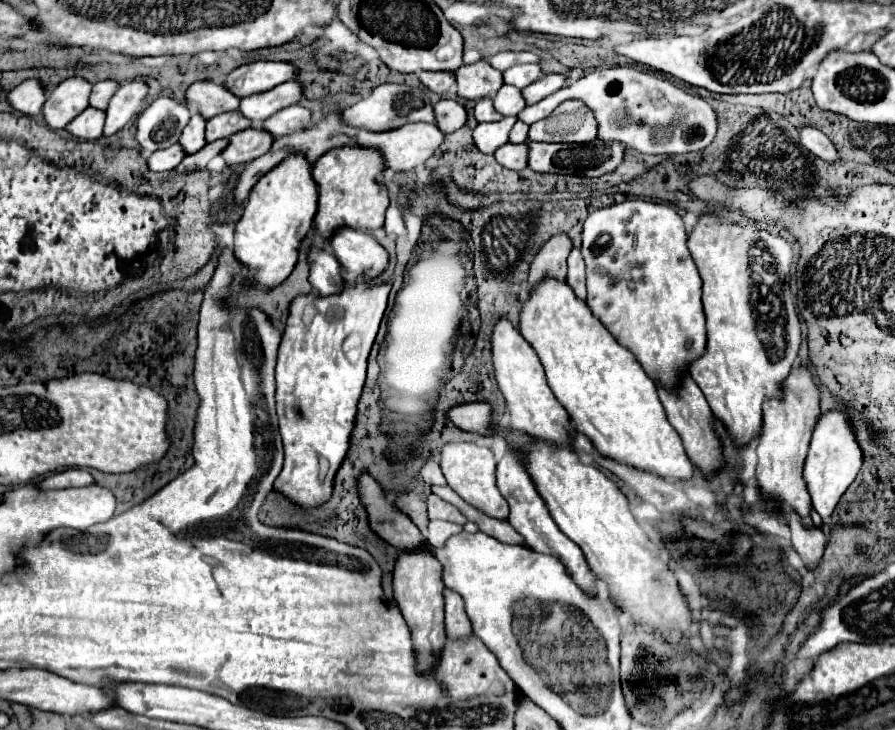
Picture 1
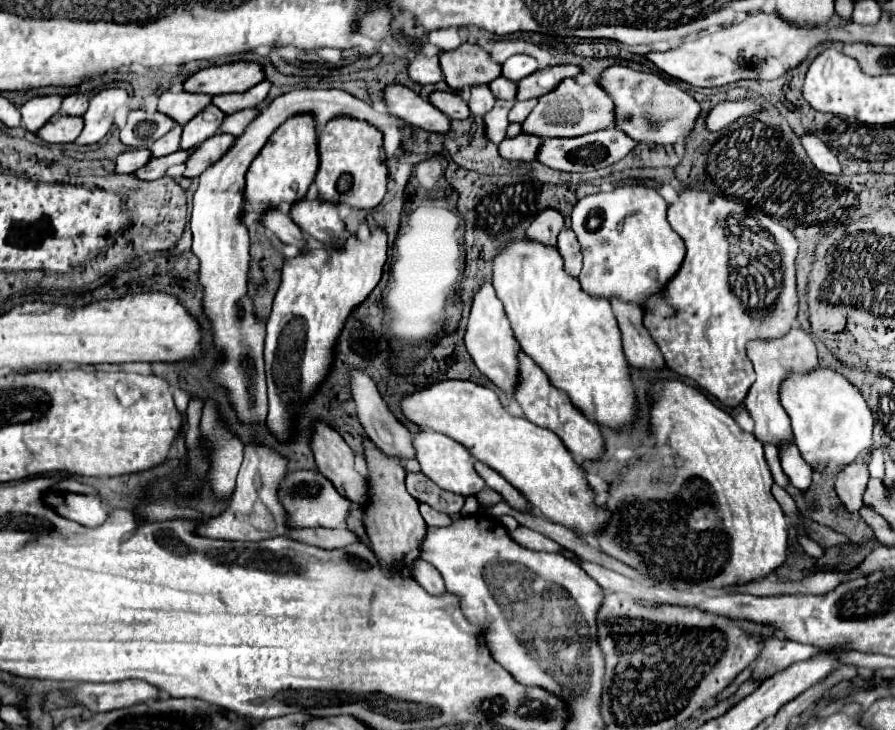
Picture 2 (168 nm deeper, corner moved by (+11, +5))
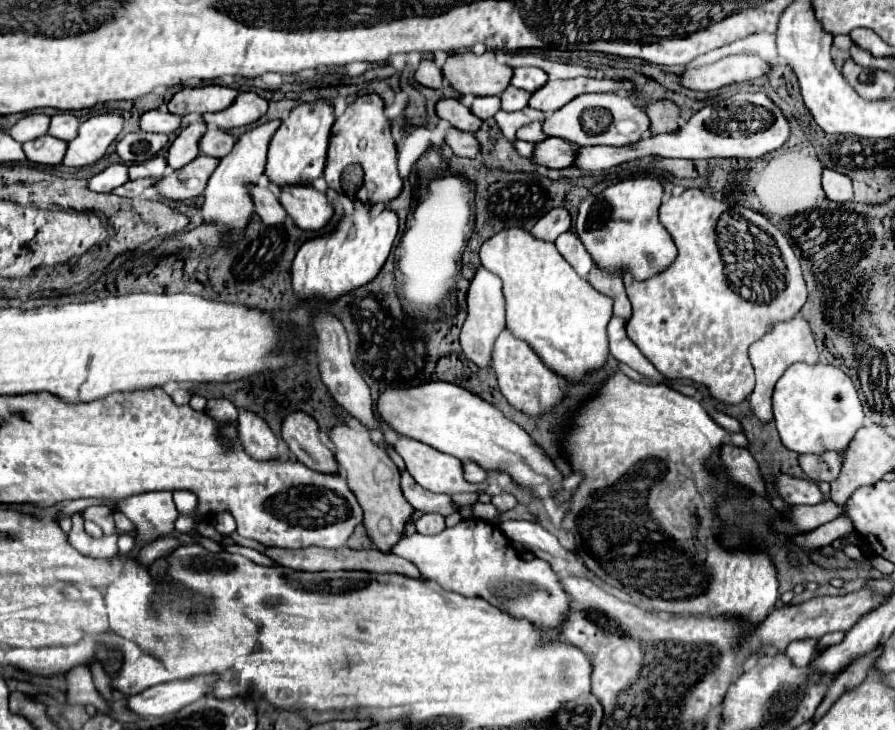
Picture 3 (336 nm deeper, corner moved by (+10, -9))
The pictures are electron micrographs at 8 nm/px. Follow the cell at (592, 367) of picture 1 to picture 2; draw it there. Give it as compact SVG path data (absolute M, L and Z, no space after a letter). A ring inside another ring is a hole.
M529 237L509 241L509 245L493 259L493 287L505 305L507 319L521 349L533 357L533 361L537 361L555 387L569 395L577 409L581 409L591 421L611 429L621 429L625 423L633 421L637 409L635 389L629 379L621 331L617 329L611 305L603 297L589 297L589 293L581 289L577 277L569 277L569 273L565 273L563 257L559 255L557 247L541 245Z

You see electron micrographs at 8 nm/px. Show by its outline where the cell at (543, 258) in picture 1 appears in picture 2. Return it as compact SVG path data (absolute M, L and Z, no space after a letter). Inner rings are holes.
M545 209L533 219L533 225L529 225L527 237L535 239L543 245L555 247L557 245L557 235L563 227L565 227L565 223L563 223L561 213L557 213L557 209Z

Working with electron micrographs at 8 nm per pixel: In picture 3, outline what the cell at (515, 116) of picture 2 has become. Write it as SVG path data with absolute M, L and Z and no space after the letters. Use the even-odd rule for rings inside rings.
M528 123L528 125L520 127L520 129L518 129L518 133L516 133L516 139L530 141L530 143L544 139L544 135L542 135L542 129L540 129L540 123Z

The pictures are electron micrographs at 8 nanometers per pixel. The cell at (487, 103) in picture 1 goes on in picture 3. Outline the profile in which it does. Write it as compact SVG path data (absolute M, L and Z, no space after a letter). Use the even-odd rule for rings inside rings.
M476 97L472 107L470 107L470 111L482 121L490 119L498 109L500 109L500 99L498 97Z

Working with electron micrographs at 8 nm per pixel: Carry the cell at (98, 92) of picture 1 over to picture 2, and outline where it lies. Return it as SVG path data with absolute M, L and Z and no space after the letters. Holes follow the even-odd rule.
M73 93L73 95L67 95L61 103L61 109L59 113L61 115L67 115L67 117L81 117L85 113L89 105L89 97L83 95L83 93Z

